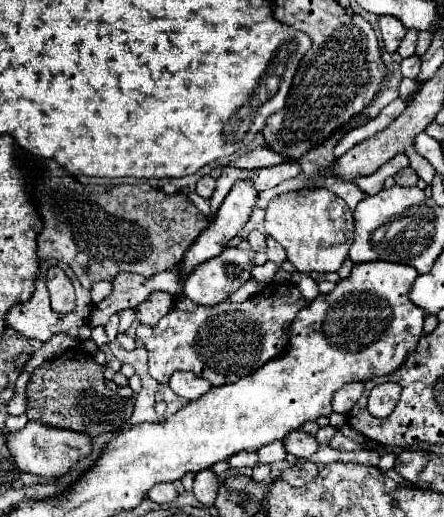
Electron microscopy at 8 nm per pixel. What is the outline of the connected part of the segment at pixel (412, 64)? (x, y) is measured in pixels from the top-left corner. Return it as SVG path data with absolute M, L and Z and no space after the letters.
M417 55L407 57L407 59L401 61L401 73L403 73L403 77L415 79L417 73L419 73L419 67L421 67L421 57L417 57Z

